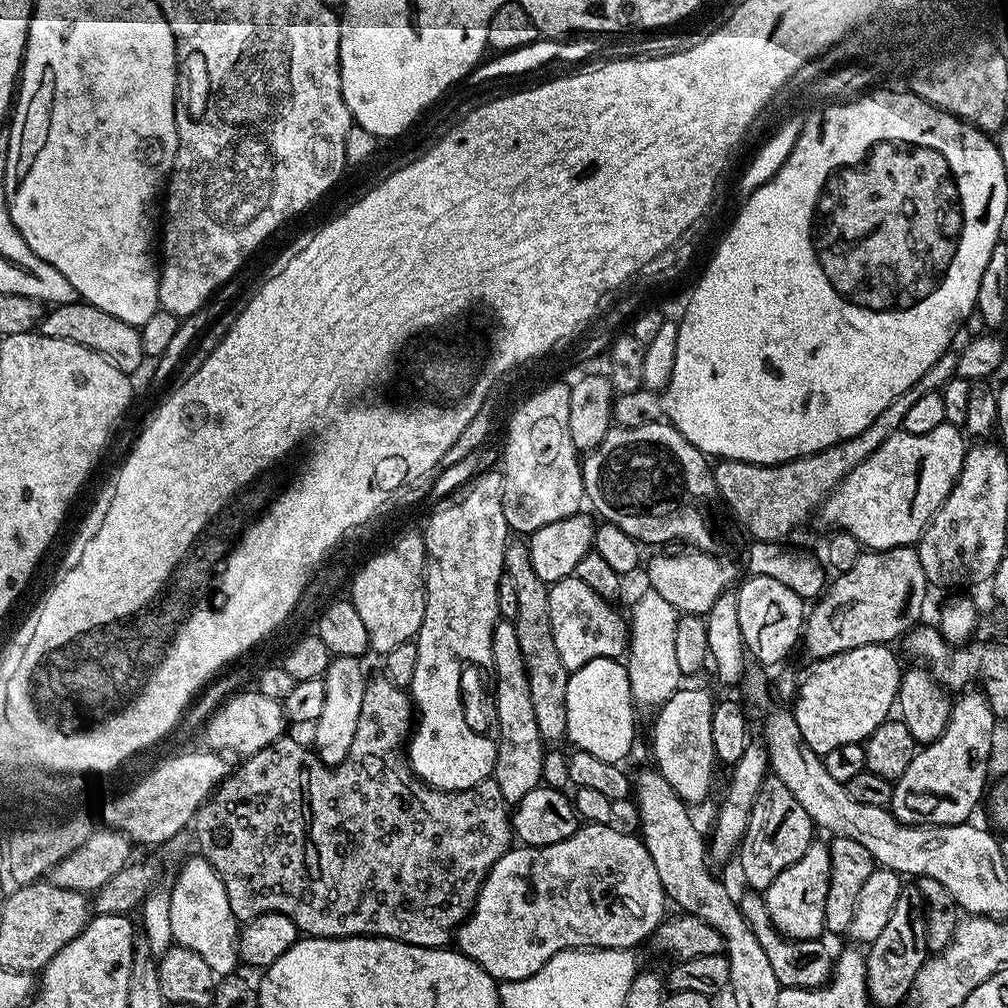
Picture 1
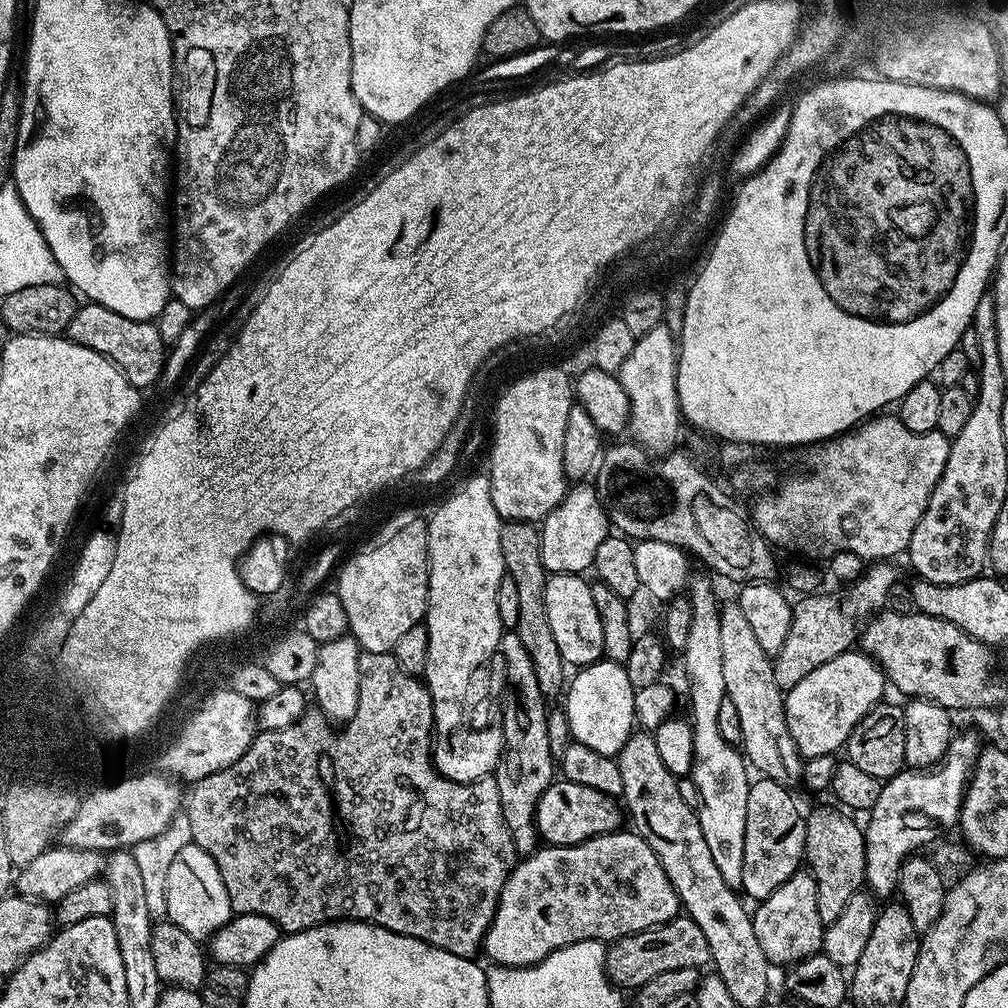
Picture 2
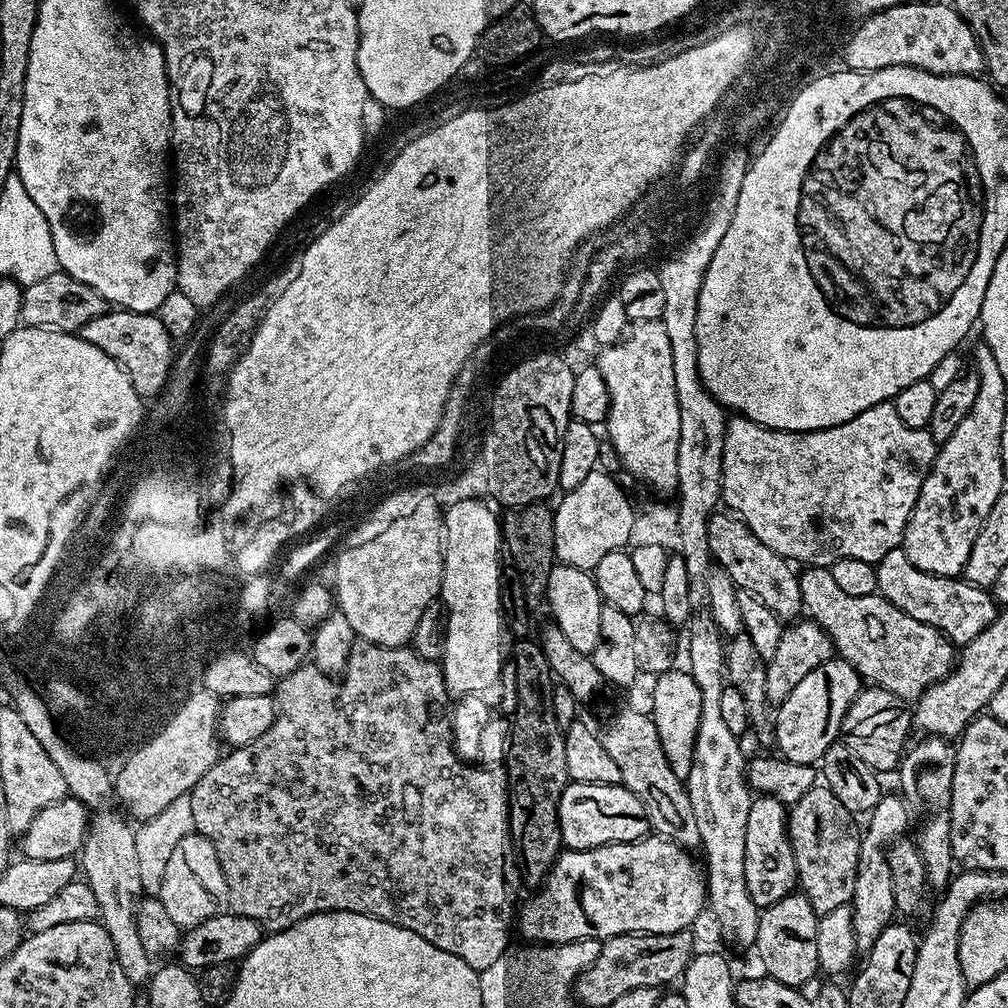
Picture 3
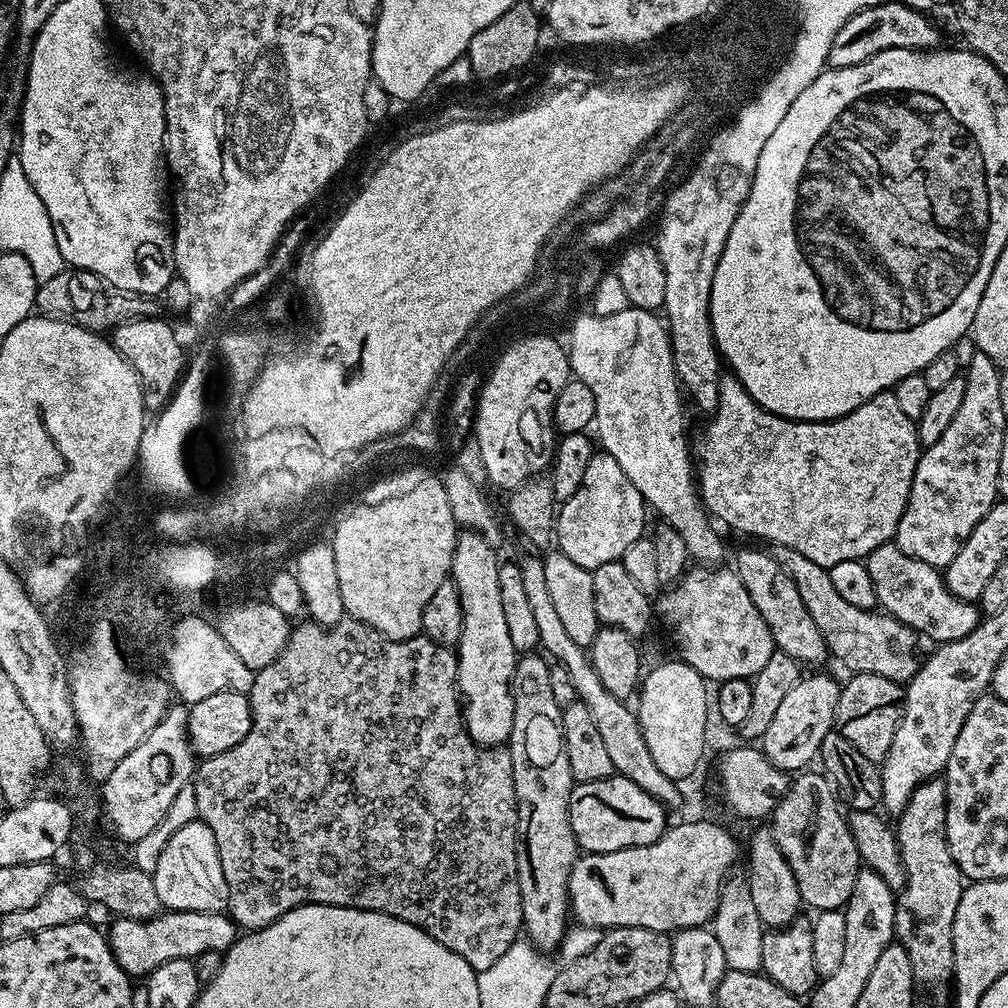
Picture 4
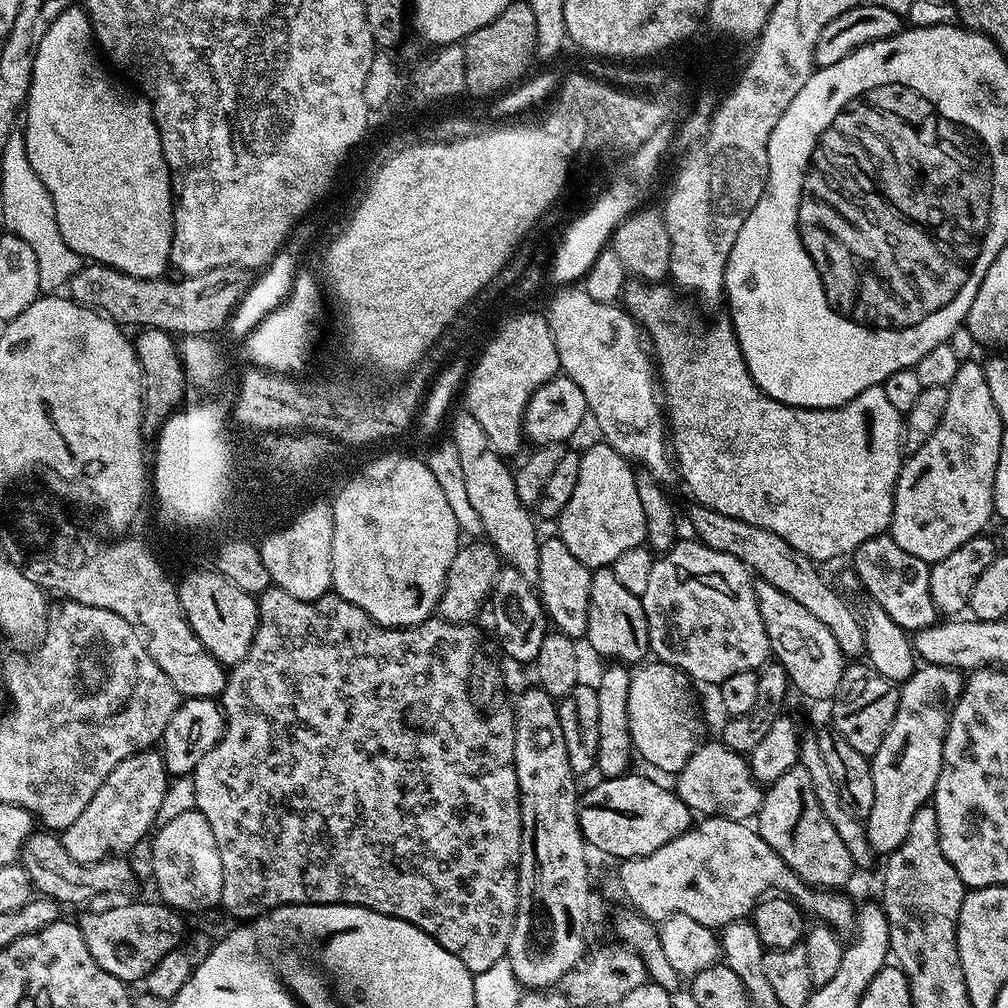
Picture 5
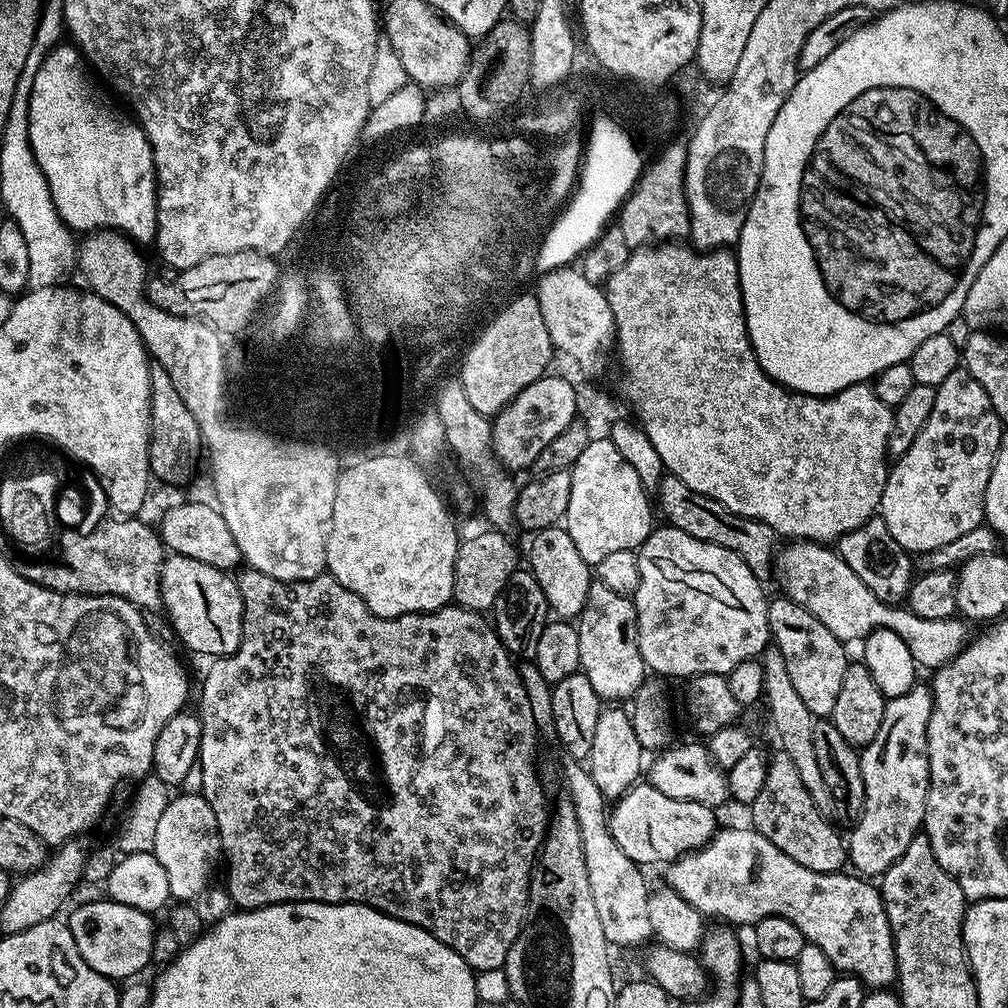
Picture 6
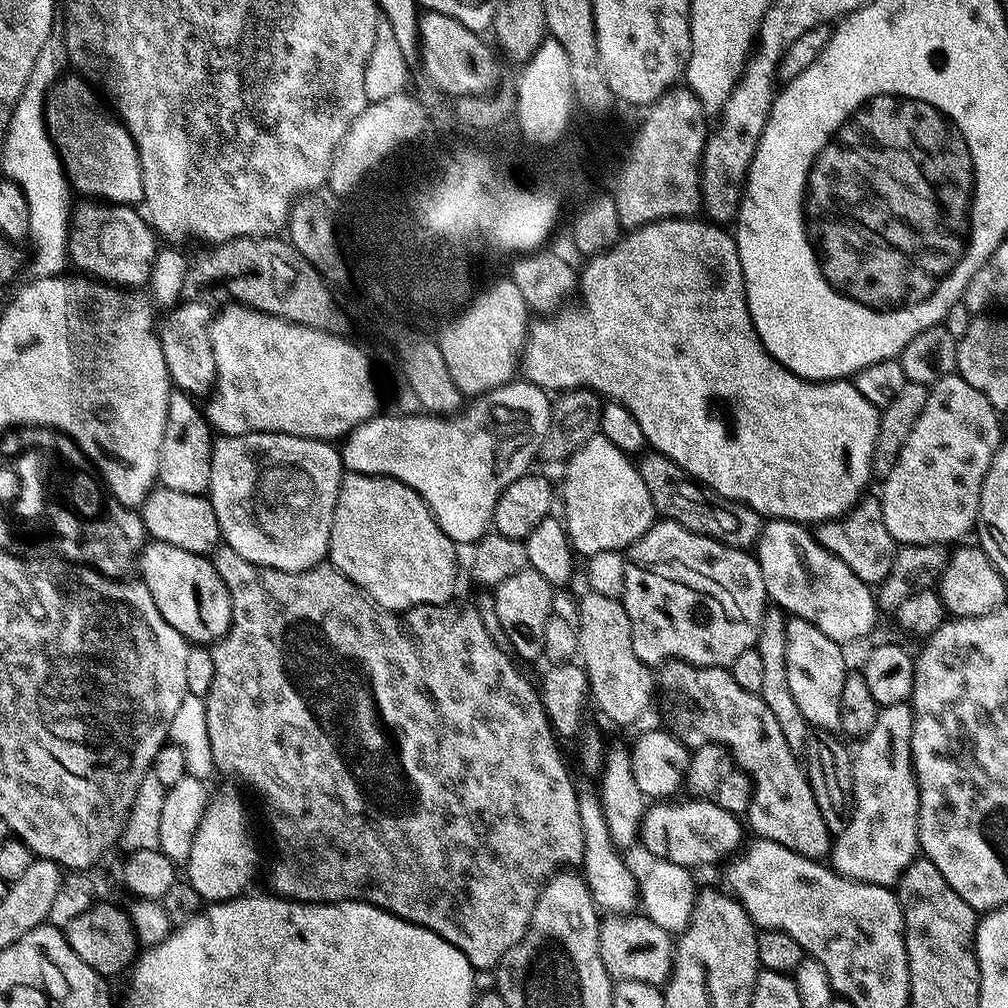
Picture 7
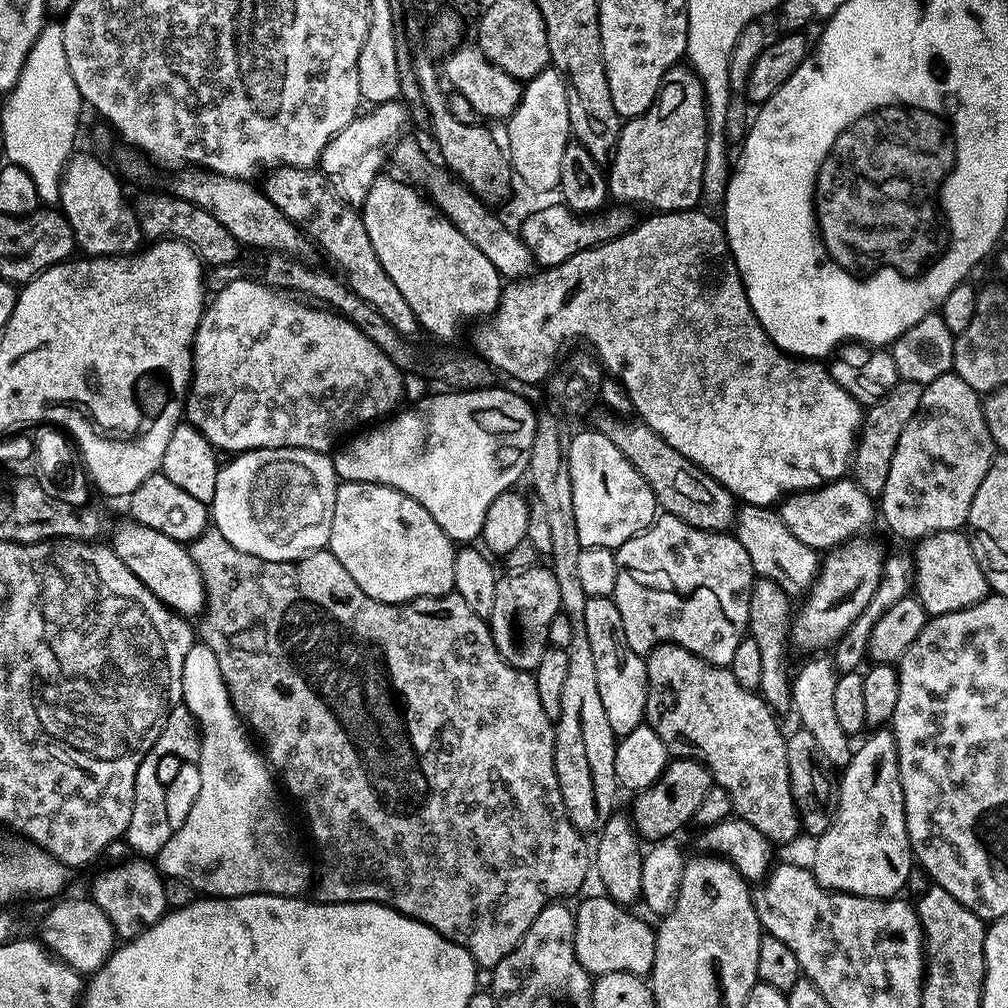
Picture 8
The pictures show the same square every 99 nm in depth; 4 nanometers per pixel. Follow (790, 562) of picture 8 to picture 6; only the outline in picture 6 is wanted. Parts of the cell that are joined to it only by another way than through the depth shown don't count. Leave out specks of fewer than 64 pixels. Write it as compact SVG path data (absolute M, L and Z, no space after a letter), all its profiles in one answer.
M815 540L785 544L788 545L777 551L774 561L775 575L780 575L780 584L784 587L783 595L810 610L810 614L814 614L814 618L818 618L818 622L822 622L822 626L826 626L826 630L830 630L830 634L837 636L841 642L852 638L863 640L879 628L894 630L894 634L906 642L916 665L927 670L950 663L970 643L969 625L963 619L918 618L918 614L911 612L907 606L879 600L874 590L870 590L870 586L866 586L866 582L862 582L850 566L846 566L839 551L832 549L831 552L828 544L818 544Z

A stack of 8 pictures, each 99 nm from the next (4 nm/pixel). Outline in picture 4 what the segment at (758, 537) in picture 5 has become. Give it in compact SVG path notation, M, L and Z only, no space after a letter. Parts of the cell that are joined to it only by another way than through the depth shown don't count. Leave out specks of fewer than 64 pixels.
M777 547L774 555L776 561L786 570L786 574L794 578L794 586L798 586L798 594L802 594L802 602L806 602L806 610L810 610L810 618L814 618L814 626L818 626L833 661L836 659L838 663L845 664L849 668L847 671L852 674L878 674L882 678L890 678L895 684L907 685L922 663L921 657L916 657L918 633L913 628L908 628L883 610L850 606L850 602L843 600L838 595L838 590L834 590L834 582L830 582L828 569L818 566L818 562L810 562L806 554L798 554L798 550L793 548Z

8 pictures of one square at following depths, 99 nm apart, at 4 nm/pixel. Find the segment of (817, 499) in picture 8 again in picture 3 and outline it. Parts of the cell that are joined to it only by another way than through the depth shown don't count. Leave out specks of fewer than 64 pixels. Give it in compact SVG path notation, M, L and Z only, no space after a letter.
M903 547L895 548L885 554L876 564L878 592L885 596L902 614L934 626L953 645L969 644L982 630L986 630L996 617L998 605L991 591L968 583L955 576L935 576L918 570L910 558L906 558Z

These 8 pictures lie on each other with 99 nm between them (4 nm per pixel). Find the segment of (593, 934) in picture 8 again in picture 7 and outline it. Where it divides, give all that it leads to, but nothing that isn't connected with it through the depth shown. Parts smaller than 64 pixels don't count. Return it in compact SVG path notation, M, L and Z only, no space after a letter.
M605 915L600 921L598 946L602 966L606 966L609 976L617 981L633 980L663 986L672 974L673 937L646 915Z

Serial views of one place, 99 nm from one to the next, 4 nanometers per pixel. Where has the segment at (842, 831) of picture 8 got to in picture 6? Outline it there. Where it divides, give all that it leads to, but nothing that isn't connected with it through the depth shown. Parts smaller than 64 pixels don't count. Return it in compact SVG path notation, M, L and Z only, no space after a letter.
M917 683L915 688L910 689L906 694L901 696L893 696L885 703L884 717L882 718L882 726L878 730L878 734L874 734L874 742L870 742L859 753L860 761L858 767L860 770L860 782L864 785L864 806L860 809L860 818L856 821L851 829L852 833L846 836L846 856L853 864L855 871L865 878L879 878L884 875L884 871L890 866L894 866L894 862L898 862L898 858L902 858L902 854L906 854L906 846L910 846L910 842L915 836L921 835L924 826L924 815L926 814L926 802L928 801L928 787L930 786L930 762L928 761L928 727L930 726L930 716L932 714L932 690L927 683Z

